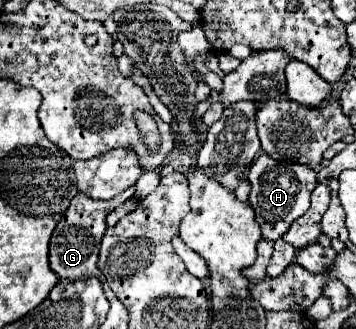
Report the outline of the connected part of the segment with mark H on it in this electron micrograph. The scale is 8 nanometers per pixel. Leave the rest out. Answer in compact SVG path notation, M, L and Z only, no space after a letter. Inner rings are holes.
M265 153L251 165L247 179L251 183L249 205L255 209L255 221L261 225L263 237L277 241L291 227L295 219L299 219L309 209L311 191L317 185L315 171L311 167L299 163L279 163Z

